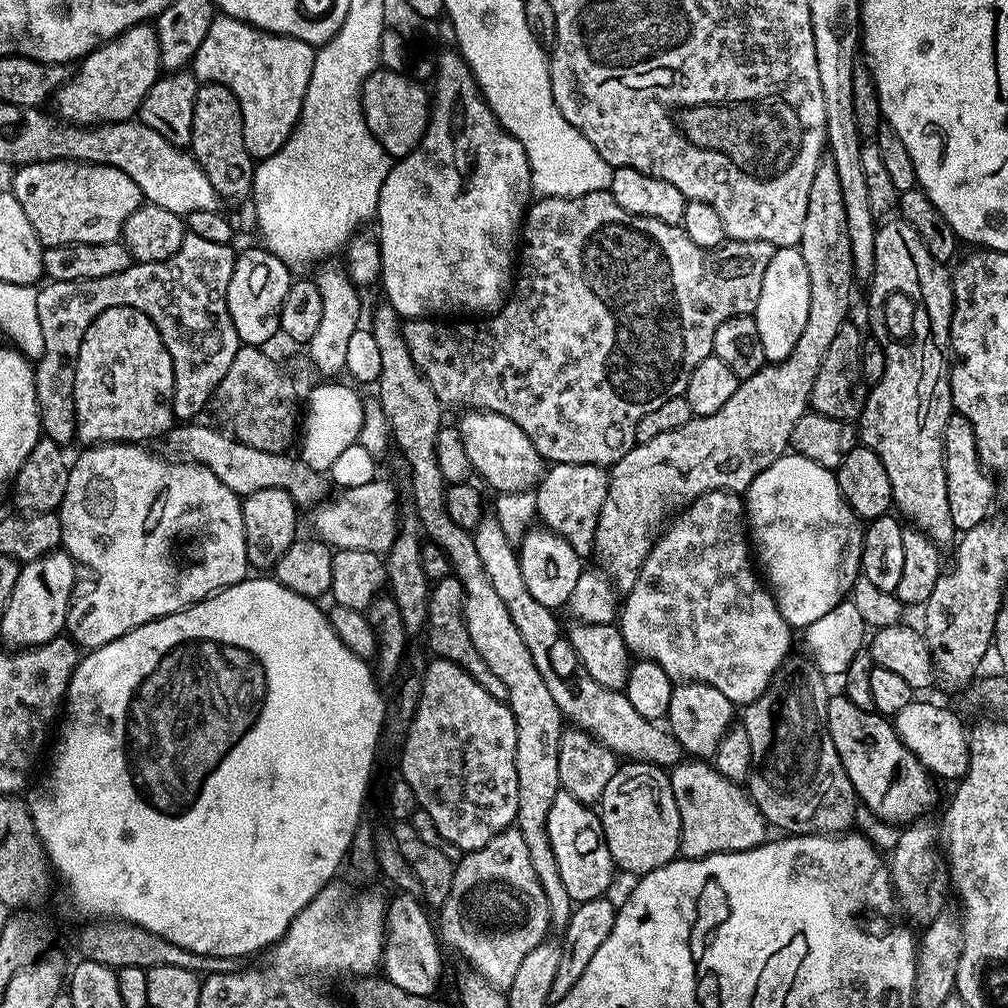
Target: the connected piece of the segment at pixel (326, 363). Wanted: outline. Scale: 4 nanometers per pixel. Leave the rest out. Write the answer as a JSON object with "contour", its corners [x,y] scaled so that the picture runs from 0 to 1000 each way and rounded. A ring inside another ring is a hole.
{"contour":[[[321,260],[316,263],[317,271],[312,274],[315,284],[315,292],[319,292],[319,315],[312,335],[308,335],[304,342],[306,353],[310,361],[318,369],[318,374],[333,375],[341,369],[343,363],[343,346],[351,327],[358,324],[357,317],[357,294],[354,283],[345,275],[342,263]]]}

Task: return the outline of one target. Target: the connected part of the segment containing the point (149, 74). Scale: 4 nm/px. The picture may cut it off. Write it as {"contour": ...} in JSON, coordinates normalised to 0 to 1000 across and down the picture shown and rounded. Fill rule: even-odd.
{"contour":[[[144,22],[126,28],[112,40],[97,45],[92,52],[82,57],[74,67],[54,92],[54,111],[61,120],[94,125],[132,118],[138,112],[145,93],[161,74],[154,27]]]}

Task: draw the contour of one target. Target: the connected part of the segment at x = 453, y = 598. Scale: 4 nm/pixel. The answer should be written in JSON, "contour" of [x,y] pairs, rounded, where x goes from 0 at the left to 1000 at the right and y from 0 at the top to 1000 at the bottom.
{"contour":[[[450,569],[428,580],[425,588],[424,631],[430,652],[450,657],[450,661],[458,661],[458,665],[462,665],[462,669],[466,669],[466,673],[470,673],[470,677],[482,685],[482,688],[490,688],[490,692],[503,695],[502,680],[494,674],[490,665],[486,665],[486,661],[482,661],[482,657],[478,657],[478,649],[474,649],[474,645],[470,645],[470,637],[466,637],[460,616],[460,582]]]}

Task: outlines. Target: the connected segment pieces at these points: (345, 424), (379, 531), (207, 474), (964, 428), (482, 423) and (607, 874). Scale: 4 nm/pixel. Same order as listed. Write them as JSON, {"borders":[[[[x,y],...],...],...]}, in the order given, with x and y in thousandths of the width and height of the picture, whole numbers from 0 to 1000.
{"borders":[[[[317,379],[314,385],[306,389],[306,410],[300,413],[300,432],[297,434],[298,448],[296,454],[308,466],[325,470],[332,455],[339,446],[357,436],[357,427],[361,422],[361,397],[352,389],[352,384],[337,379]]],[[[372,474],[361,482],[342,484],[333,490],[333,493],[330,491],[309,505],[313,535],[320,536],[330,545],[350,544],[385,549],[395,527],[392,486],[379,474]]],[[[138,439],[87,442],[82,445],[83,449],[76,454],[75,460],[73,456],[73,459],[67,465],[65,490],[62,494],[58,505],[60,521],[62,522],[60,538],[63,547],[66,548],[80,564],[88,563],[95,570],[95,576],[92,577],[91,584],[83,588],[80,586],[67,603],[66,630],[83,645],[100,643],[105,641],[105,637],[113,637],[113,633],[131,627],[145,617],[168,611],[174,607],[182,607],[184,603],[194,599],[198,595],[203,595],[213,587],[218,587],[221,583],[227,583],[236,577],[240,577],[248,567],[246,551],[244,550],[244,530],[240,522],[239,493],[234,492],[232,486],[228,486],[228,482],[216,478],[214,471],[204,462],[168,454],[162,450],[154,452],[153,449],[146,448],[143,444],[146,443],[140,442]]],[[[945,411],[938,419],[937,465],[938,466],[938,490],[942,494],[942,514],[946,518],[949,529],[955,530],[980,515],[985,507],[984,495],[989,495],[990,492],[990,484],[985,473],[972,459],[966,427],[962,419],[951,411]]],[[[464,407],[457,413],[460,414],[454,419],[456,435],[458,442],[462,442],[462,454],[471,471],[473,468],[492,490],[520,490],[531,485],[541,470],[542,458],[534,450],[534,446],[530,446],[526,435],[522,435],[522,431],[518,431],[514,422],[506,419],[506,415],[502,415],[498,411],[483,407]]],[[[558,784],[550,792],[550,800],[546,800],[542,823],[554,857],[554,867],[558,867],[558,876],[568,895],[596,892],[607,877],[609,858],[594,809],[584,799]]]]}

